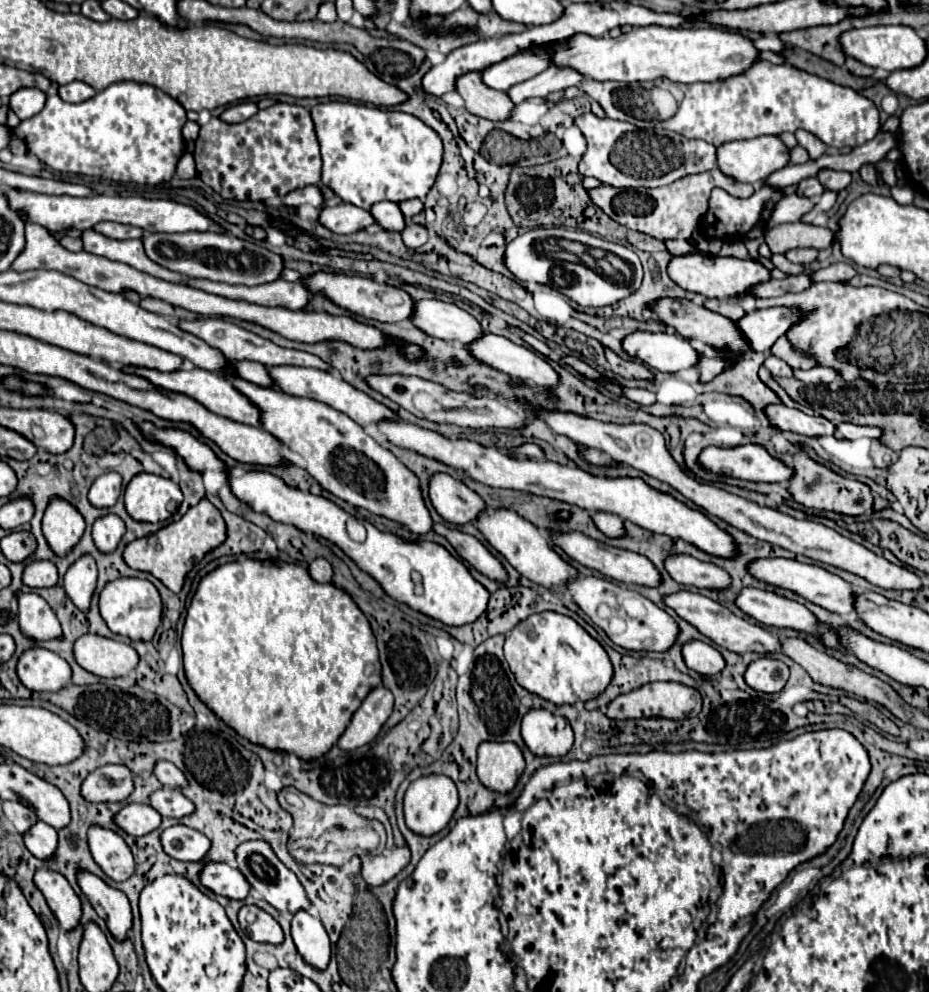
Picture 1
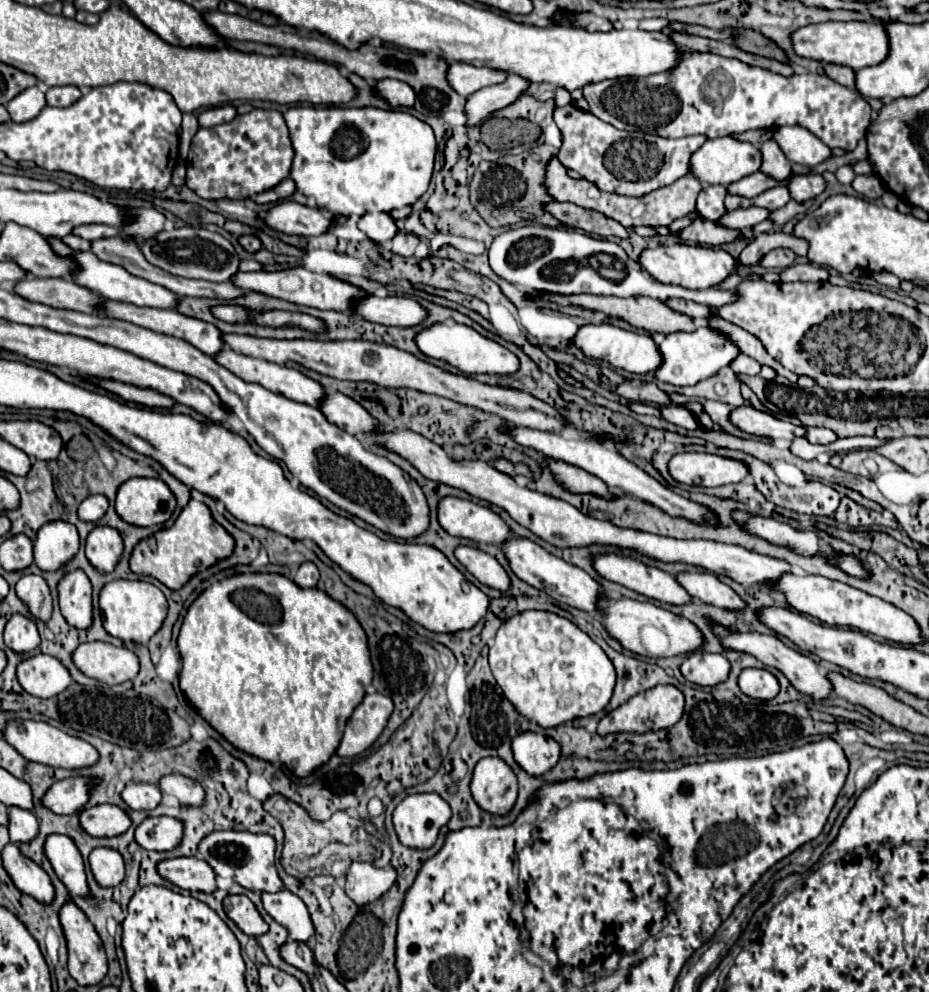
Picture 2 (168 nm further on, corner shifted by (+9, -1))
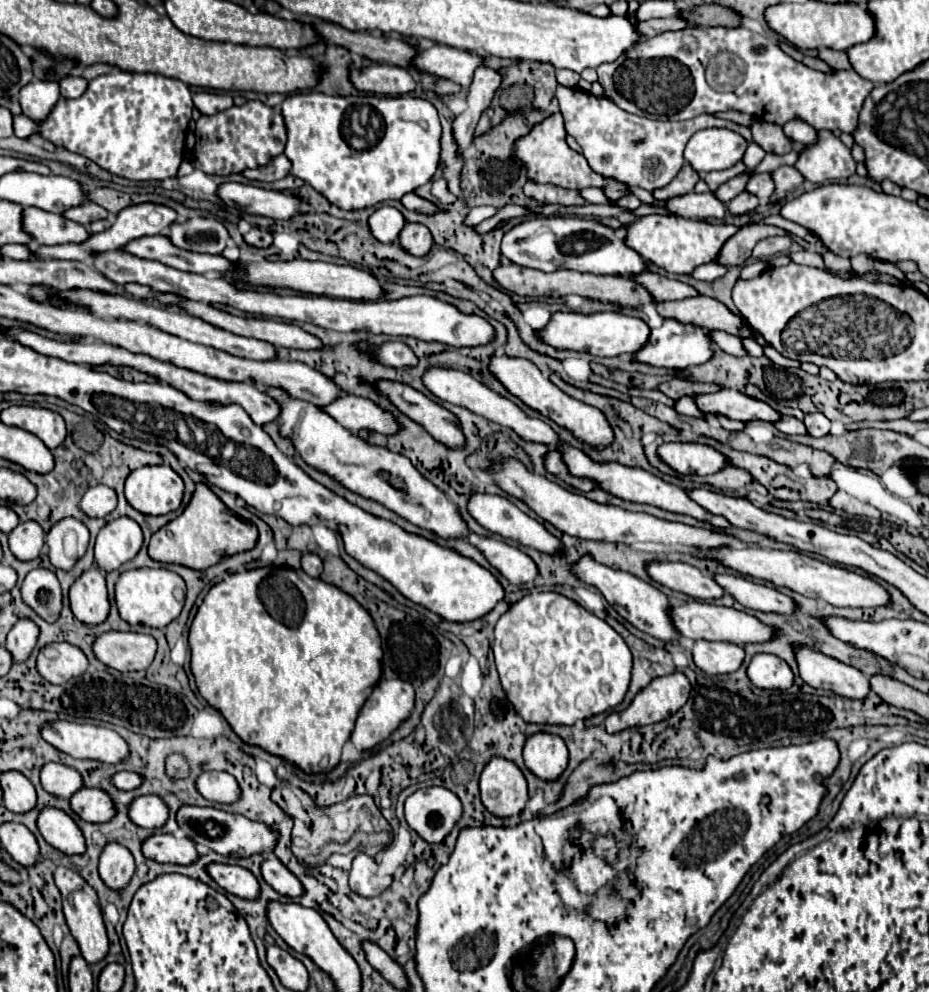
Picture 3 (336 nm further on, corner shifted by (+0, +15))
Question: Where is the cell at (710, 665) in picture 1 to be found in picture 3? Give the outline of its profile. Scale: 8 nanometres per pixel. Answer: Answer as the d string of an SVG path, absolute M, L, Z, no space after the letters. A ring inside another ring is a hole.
M697 640L693 646L693 660L705 674L729 674L743 664L745 652L741 646L731 642L709 642Z

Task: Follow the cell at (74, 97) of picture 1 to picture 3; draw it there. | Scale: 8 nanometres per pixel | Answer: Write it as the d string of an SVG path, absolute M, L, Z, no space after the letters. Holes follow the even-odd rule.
M65 76L59 84L61 84L61 96L65 98L77 98L87 88L87 80L81 76Z

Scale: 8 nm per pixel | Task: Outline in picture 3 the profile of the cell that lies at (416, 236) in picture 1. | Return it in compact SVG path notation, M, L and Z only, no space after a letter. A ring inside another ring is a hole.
M407 222L399 234L399 242L401 246L415 254L415 256L423 256L429 252L429 248L433 246L433 238L429 236L427 226L423 224L415 224L415 222Z

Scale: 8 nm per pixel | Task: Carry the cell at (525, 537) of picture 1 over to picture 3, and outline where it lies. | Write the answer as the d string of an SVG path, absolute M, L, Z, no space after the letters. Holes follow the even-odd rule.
M581 556L581 560L577 560L571 566L571 574L575 574L581 582L595 586L605 600L627 620L631 622L635 628L639 628L641 632L647 632L659 640L673 640L677 638L677 632L669 620L669 600L663 592L659 592L655 586L639 580L637 576L629 574L629 572L617 572L613 568L605 568L603 564L597 564L591 556Z

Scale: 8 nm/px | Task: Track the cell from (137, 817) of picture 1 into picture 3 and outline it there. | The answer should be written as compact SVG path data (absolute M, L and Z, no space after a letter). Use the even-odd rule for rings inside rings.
M81 788L71 796L71 808L73 812L93 824L103 824L109 822L117 810L113 798L99 788Z

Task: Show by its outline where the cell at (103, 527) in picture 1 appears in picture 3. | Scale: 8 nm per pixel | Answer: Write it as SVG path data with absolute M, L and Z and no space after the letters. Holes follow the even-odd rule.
M121 516L117 520L107 522L95 542L95 564L111 572L119 568L121 564L129 562L143 544L143 532L139 524L127 516Z

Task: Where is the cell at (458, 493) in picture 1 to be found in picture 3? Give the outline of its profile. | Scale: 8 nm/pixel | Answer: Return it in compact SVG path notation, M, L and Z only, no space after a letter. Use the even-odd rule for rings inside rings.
M475 492L471 494L469 502L467 502L467 510L469 514L483 526L487 528L489 532L493 534L499 534L503 538L511 538L511 540L517 540L521 542L523 546L529 546L529 548L535 548L535 550L541 550L541 552L557 552L561 548L561 542L549 534L541 522L537 522L535 518L527 516L525 512L521 512L513 502L509 502L507 498L503 496L491 496L491 494L481 494L481 492Z

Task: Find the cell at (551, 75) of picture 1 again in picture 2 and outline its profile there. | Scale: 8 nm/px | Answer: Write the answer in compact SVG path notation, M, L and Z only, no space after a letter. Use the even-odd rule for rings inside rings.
M508 74L504 82L482 88L480 92L474 92L472 96L468 96L466 106L464 106L466 126L476 126L484 118L488 118L492 112L512 104L526 90L528 84L530 82L524 78L516 74Z

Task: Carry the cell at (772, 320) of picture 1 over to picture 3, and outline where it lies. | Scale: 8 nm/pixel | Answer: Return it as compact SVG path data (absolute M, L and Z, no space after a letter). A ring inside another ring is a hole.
M667 318L661 328L651 330L649 344L641 352L637 352L635 358L639 362L651 364L651 366L663 366L663 368L671 368L671 370L687 370L689 366L705 364L707 360L711 360L713 346L715 344L713 344L711 332L707 328L701 328L695 324L683 324L683 322L677 322L673 318Z

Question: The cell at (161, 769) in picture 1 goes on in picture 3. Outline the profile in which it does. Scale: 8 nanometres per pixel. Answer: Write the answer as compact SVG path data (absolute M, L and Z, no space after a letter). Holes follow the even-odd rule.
M203 772L195 784L201 796L209 802L231 804L239 798L239 784L227 772Z

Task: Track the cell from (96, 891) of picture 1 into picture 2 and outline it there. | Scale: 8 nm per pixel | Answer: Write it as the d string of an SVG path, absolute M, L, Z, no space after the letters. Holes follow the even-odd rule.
M50 834L44 840L44 854L56 876L64 882L70 896L88 896L84 862L76 844L64 834Z

